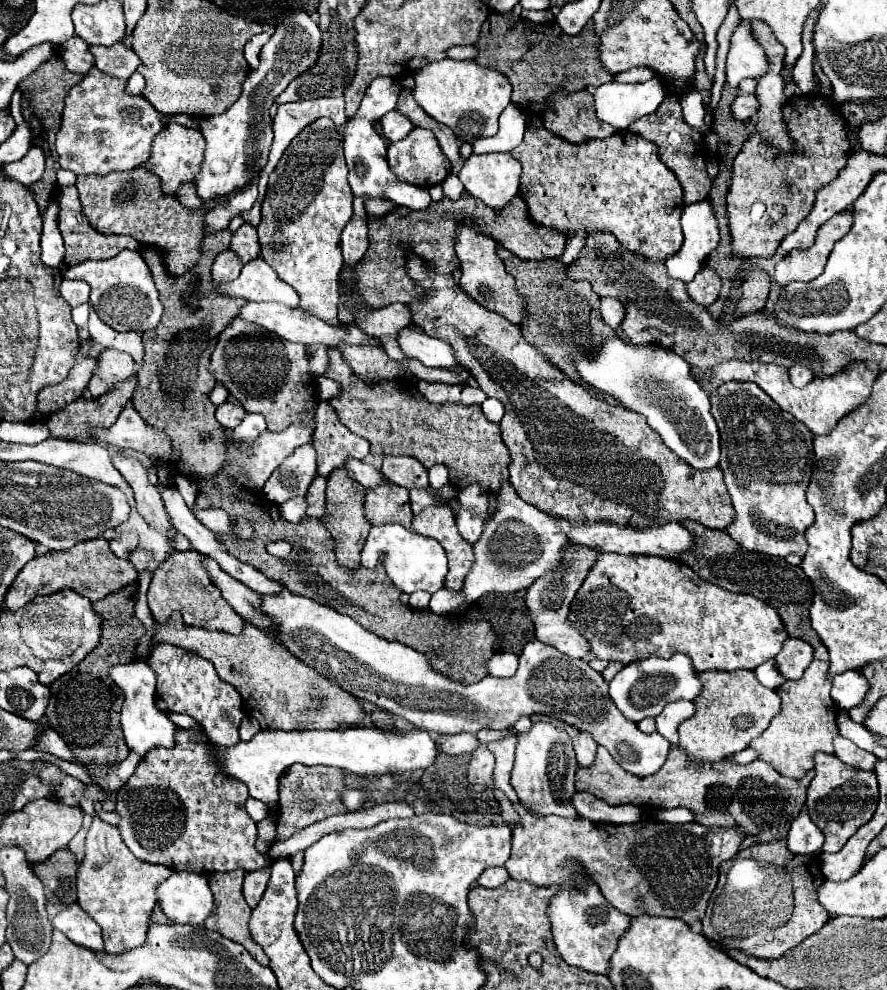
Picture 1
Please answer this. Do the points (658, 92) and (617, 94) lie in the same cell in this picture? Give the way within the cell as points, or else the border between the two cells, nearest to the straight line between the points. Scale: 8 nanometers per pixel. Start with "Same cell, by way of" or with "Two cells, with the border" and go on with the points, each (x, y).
Same cell, by way of (635, 99)

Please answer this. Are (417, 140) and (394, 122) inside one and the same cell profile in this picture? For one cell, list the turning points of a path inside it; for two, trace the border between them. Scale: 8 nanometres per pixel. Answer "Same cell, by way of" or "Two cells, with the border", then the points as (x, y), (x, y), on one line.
Two cells, with the border (387, 143), (393, 143), (398, 142), (399, 140), (403, 140), (403, 138), (406, 138), (411, 133), (411, 130), (413, 130), (413, 128), (416, 127)

